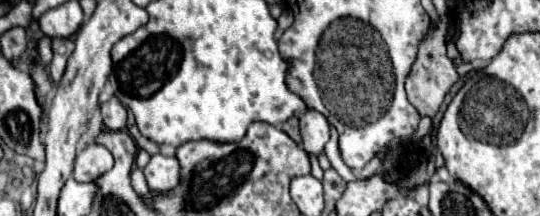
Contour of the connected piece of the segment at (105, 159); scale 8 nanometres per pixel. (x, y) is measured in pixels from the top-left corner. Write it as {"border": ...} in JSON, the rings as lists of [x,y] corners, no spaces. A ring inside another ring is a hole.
{"border":[[[89,144],[85,146],[85,150],[79,150],[73,176],[77,178],[77,182],[93,182],[111,168],[113,168],[111,152],[101,144]]]}

